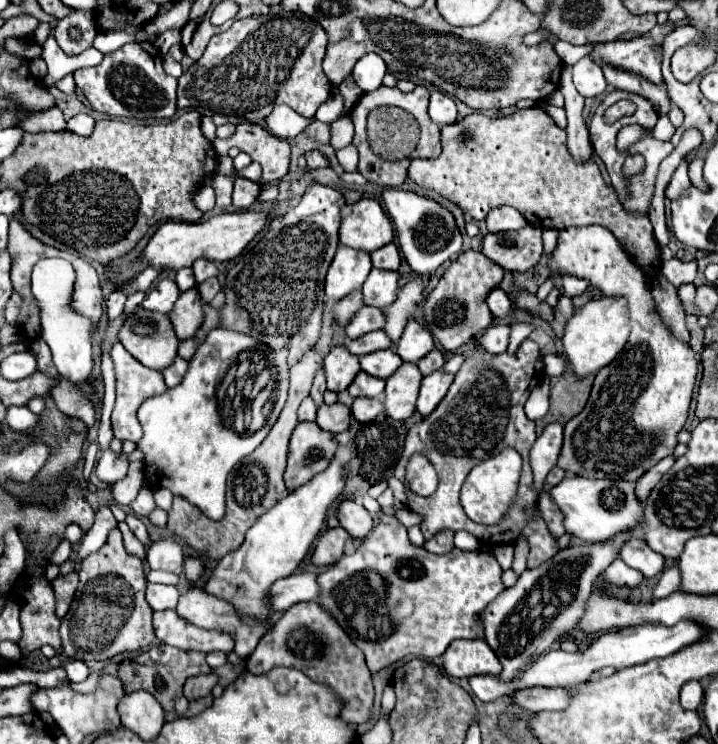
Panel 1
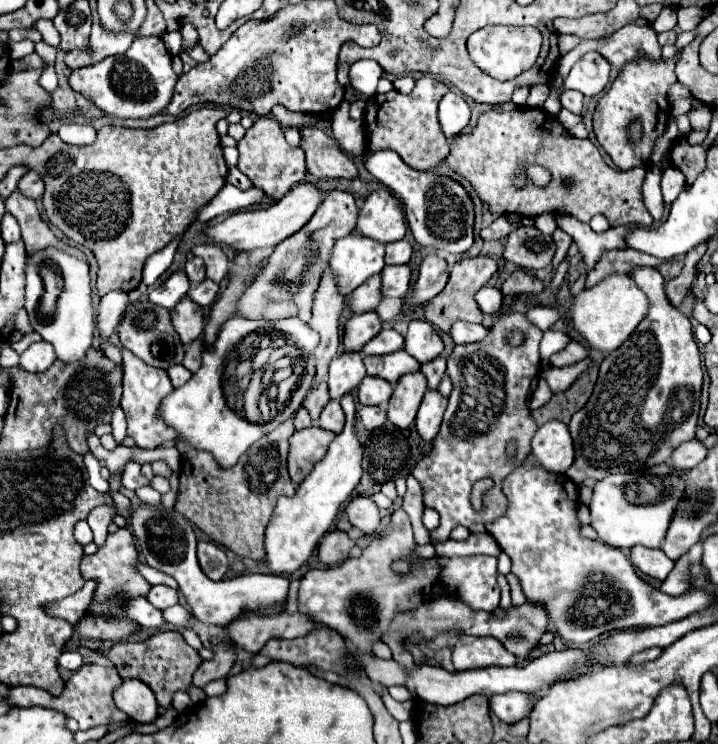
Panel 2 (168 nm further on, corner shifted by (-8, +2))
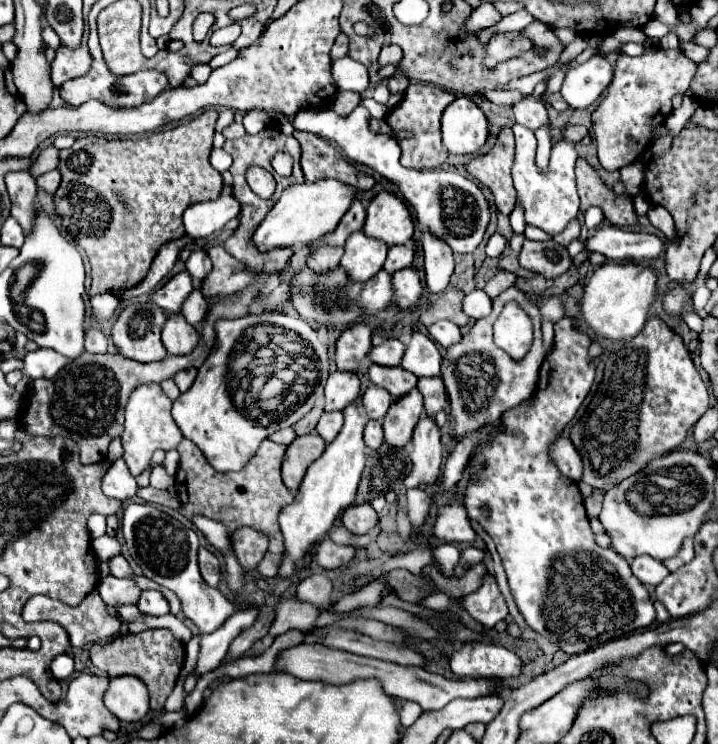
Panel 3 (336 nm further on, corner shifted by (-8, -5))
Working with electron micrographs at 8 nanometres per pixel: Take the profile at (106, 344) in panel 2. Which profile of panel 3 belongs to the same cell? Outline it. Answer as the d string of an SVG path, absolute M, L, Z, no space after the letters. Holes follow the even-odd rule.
M90 327L86 331L86 351L88 353L106 353L108 349L108 339L98 327Z

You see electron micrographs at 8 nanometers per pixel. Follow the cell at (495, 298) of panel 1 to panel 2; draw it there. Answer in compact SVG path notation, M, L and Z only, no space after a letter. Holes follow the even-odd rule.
M484 286L476 292L476 304L484 314L492 314L498 312L502 308L502 292L494 286Z

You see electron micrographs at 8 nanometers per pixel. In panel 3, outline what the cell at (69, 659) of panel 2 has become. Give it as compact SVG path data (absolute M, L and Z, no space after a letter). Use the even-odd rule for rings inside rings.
M58 655L54 661L52 661L52 665L50 665L50 671L52 671L52 675L58 679L58 681L62 681L62 679L68 679L72 673L74 673L74 659L70 657L70 655Z

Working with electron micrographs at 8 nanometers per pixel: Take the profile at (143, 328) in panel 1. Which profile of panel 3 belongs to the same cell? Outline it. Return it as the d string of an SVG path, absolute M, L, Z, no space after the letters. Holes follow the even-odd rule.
M146 301L146 303L134 303L122 309L120 317L116 319L114 327L112 327L112 341L118 349L118 353L122 353L128 359L140 361L140 363L152 363L152 361L162 361L168 357L168 351L160 339L162 327L166 323L166 313L160 311L160 307L156 307L154 303Z

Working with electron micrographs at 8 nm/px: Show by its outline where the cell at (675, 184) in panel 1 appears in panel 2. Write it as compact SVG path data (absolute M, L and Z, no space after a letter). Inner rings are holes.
M666 168L662 174L662 196L666 204L672 204L684 186L684 178L674 168Z

